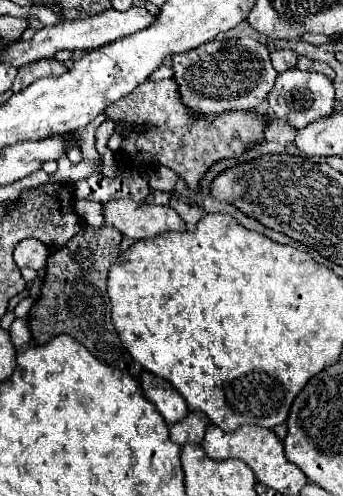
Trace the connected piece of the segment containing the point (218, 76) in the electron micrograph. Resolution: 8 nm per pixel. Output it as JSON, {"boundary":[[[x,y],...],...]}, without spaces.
{"boundary":[[[252,37],[208,41],[186,53],[172,55],[172,69],[184,105],[196,109],[202,117],[216,117],[236,109],[258,109],[278,77],[266,45]]]}

